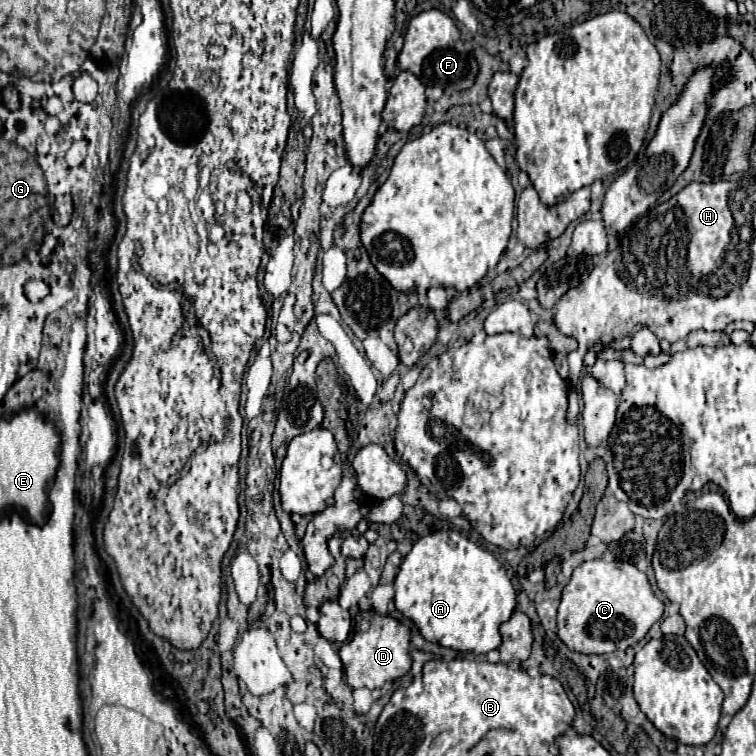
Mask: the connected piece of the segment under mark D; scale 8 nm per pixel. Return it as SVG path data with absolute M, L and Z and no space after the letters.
M373 610L361 612L355 618L355 634L339 650L345 682L349 688L383 688L385 682L393 682L405 676L411 668L409 656L409 628L391 616L379 616Z

